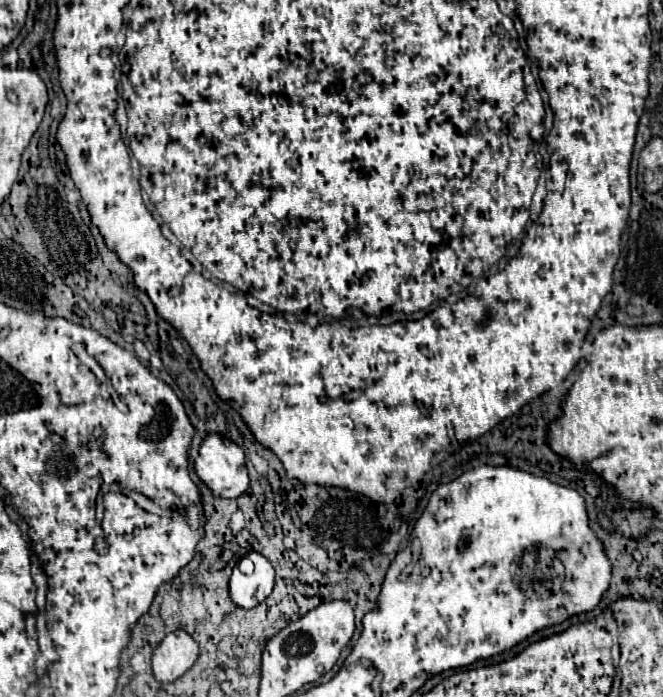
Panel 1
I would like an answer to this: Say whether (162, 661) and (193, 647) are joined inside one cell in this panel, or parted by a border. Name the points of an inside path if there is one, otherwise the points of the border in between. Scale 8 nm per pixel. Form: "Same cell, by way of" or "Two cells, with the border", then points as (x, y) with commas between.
Same cell, by way of (177, 653)

